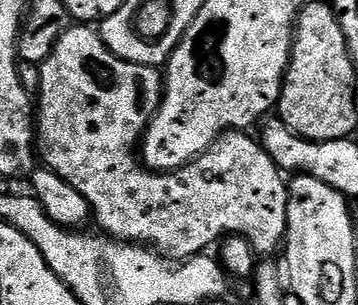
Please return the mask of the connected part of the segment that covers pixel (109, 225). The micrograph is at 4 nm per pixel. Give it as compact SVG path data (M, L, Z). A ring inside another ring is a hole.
M77 23L70 27L59 39L55 51L39 67L41 73L41 101L39 97L39 108L35 113L35 145L39 150L39 157L43 160L44 168L55 171L83 199L87 199L91 210L92 220L98 221L102 225L104 232L108 236L120 242L144 243L148 248L156 250L164 258L170 258L175 262L182 262L197 254L204 254L209 248L208 245L216 246L226 235L236 235L245 237L251 243L251 247L259 255L273 253L282 248L285 239L285 228L287 227L287 203L289 202L289 187L282 170L277 168L277 164L270 159L265 150L265 146L260 140L249 138L250 134L245 131L230 131L224 133L204 155L197 157L190 165L184 165L181 169L174 169L172 173L158 173L151 169L146 169L139 160L139 146L141 138L153 116L157 114L157 108L161 106L163 96L163 73L160 68L152 65L140 65L139 63L123 59L109 49L104 38L96 28L90 27L85 23Z

